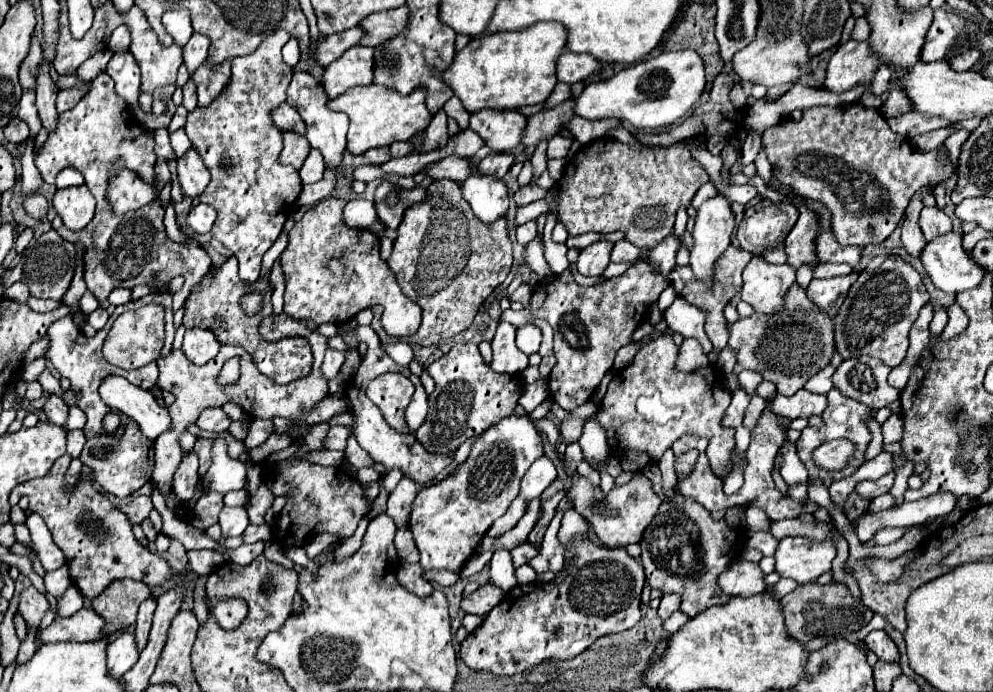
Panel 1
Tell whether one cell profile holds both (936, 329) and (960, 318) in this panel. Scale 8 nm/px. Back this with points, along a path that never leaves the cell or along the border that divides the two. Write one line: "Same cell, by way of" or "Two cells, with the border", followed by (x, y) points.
Two cells, with the border (940, 337), (941, 333), (943, 333), (949, 321), (949, 316), (947, 315), (946, 311), (947, 309)

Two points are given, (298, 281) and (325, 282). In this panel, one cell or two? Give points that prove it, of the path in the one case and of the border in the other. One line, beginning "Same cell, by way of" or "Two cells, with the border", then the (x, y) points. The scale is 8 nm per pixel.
Same cell, by way of (304, 276), (318, 276)

